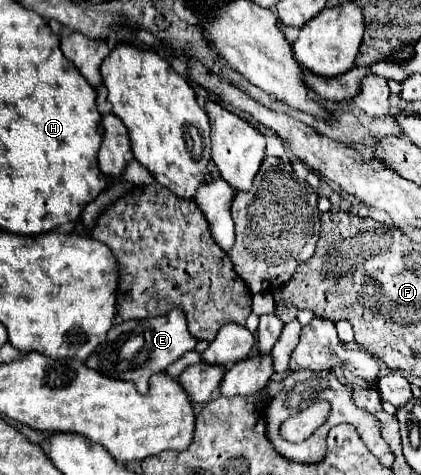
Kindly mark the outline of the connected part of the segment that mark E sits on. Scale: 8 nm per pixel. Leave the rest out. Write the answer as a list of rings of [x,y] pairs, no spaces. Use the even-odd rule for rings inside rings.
[[[171,309],[163,317],[153,317],[153,319],[145,319],[145,321],[123,321],[123,323],[115,325],[109,331],[107,341],[101,343],[89,355],[87,365],[109,375],[109,377],[117,377],[117,379],[125,379],[125,381],[133,379],[133,383],[137,385],[137,391],[147,393],[149,391],[149,377],[165,371],[167,365],[171,365],[183,353],[193,351],[195,345],[197,345],[197,339],[187,329],[185,313],[181,313],[181,309]],[[129,343],[137,345],[139,351],[131,353]]]

